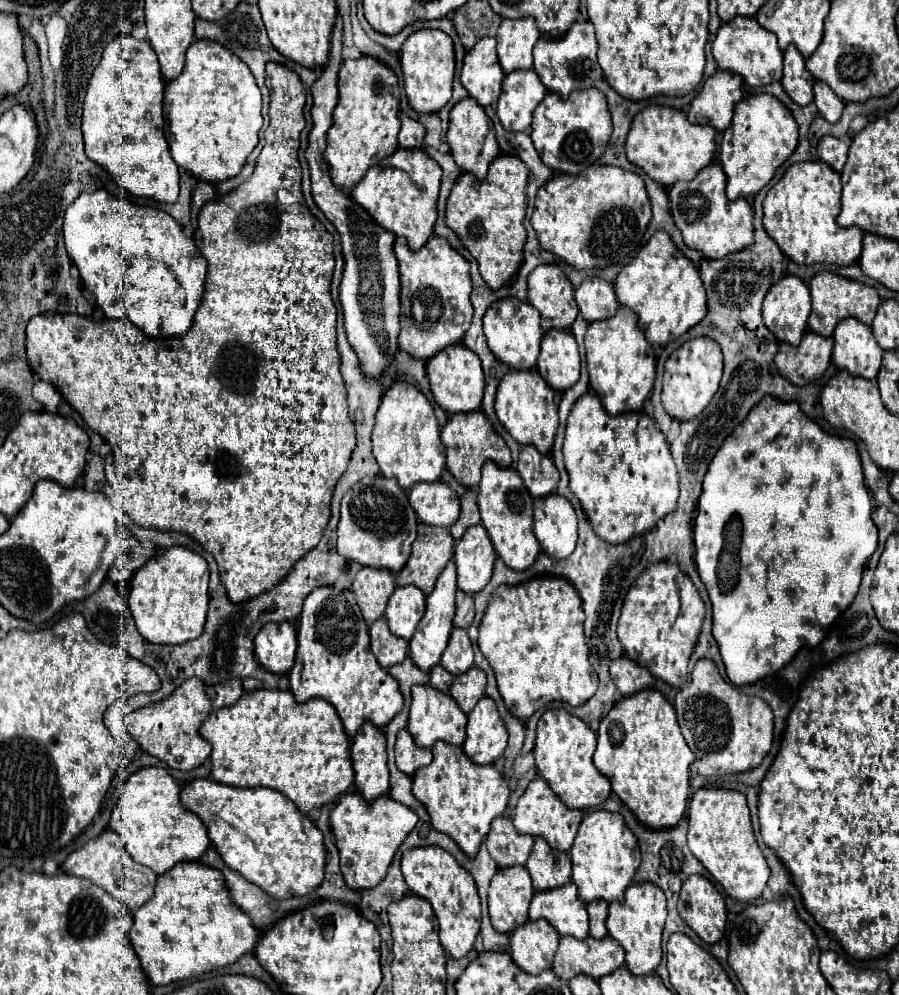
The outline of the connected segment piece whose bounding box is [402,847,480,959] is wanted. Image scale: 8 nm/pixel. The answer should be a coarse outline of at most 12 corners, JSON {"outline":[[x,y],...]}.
{"outline":[[440,847],[404,851],[402,875],[430,901],[440,943],[468,955],[480,931],[474,879]]}

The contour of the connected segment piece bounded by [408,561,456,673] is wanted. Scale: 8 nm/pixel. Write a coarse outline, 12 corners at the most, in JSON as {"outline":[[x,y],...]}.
{"outline":[[456,567],[428,595],[408,655],[428,673],[452,633]]}

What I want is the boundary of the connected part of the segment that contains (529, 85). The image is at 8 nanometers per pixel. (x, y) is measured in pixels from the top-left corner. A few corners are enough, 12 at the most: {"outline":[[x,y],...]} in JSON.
{"outline":[[534,69],[504,77],[496,113],[506,131],[528,131],[546,95]]}

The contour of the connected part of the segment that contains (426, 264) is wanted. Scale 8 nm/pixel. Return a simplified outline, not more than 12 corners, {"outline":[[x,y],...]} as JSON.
{"outline":[[396,237],[398,347],[428,361],[472,321],[470,265]]}

